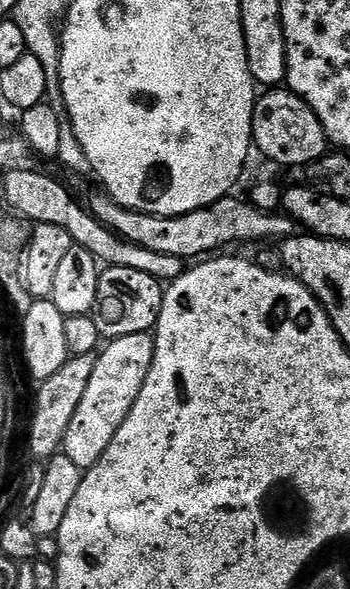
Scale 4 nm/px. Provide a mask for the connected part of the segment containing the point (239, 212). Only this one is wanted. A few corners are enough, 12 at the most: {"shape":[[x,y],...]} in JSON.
{"shape":[[108,194],[87,209],[126,242],[201,260],[298,233],[244,197],[155,216]]}

